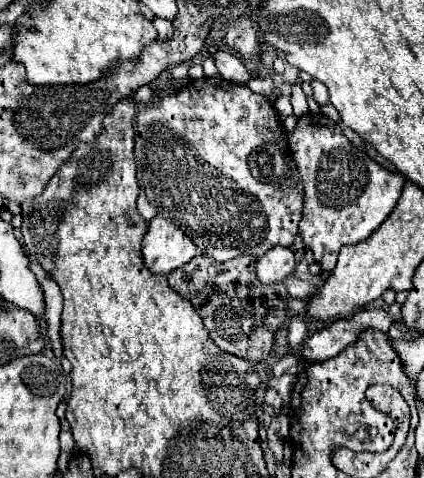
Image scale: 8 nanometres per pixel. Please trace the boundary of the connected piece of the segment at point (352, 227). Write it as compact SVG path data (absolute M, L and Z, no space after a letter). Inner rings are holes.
M309 112L297 120L289 150L305 182L305 208L299 232L303 242L313 250L315 262L331 272L341 246L365 240L391 214L401 196L405 178L371 160L365 150L355 148L341 128L321 112Z

